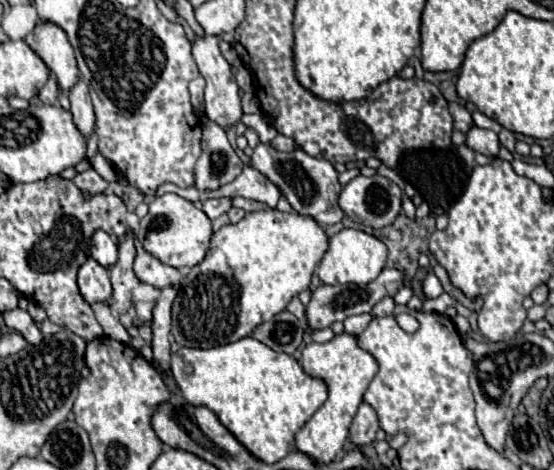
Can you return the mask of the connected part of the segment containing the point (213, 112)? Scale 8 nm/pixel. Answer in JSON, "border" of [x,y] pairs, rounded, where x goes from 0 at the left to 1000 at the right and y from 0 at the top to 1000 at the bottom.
{"border":[[[352,72],[352,89],[345,94],[345,115],[348,115],[348,128],[352,128],[363,162],[374,170],[374,187],[370,187],[370,238],[374,238],[377,255],[399,264],[403,272],[413,268],[413,264],[428,264],[431,251],[439,247],[435,209],[431,209],[431,183],[424,174],[417,140],[410,136],[403,115],[395,111],[395,77],[377,77],[377,72],[356,77]]]}

